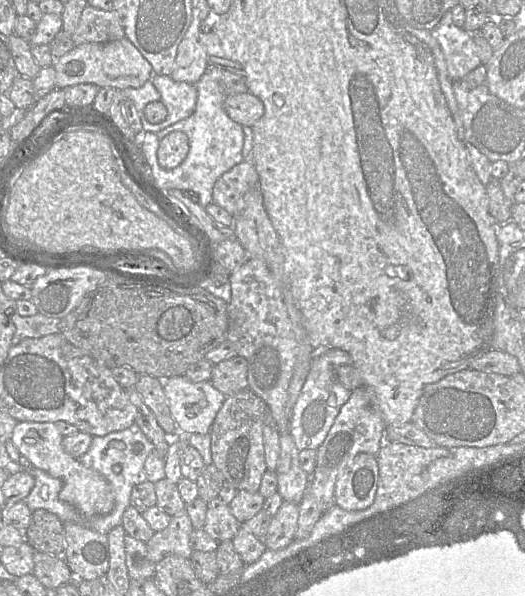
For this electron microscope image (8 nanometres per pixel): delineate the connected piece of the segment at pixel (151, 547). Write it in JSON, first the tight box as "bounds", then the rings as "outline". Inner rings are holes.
{"bounds":[146,511,193,564],"outline":[[[186,511],[172,516],[169,525],[164,530],[155,532],[146,543],[148,558],[155,564],[169,555],[190,558],[193,552],[190,535],[193,529]]]}

